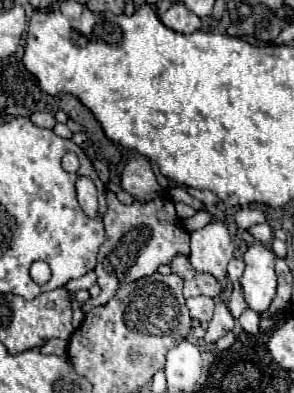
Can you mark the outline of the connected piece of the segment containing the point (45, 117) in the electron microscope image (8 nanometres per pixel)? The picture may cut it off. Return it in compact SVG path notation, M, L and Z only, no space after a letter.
M34 112L30 116L30 120L38 126L38 128L54 128L56 126L56 118L48 112Z

